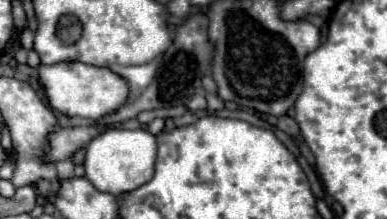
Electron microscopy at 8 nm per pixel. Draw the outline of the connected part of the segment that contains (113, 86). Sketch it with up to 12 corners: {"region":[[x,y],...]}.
{"region":[[39,64],[49,106],[99,120],[129,96],[109,68]]}

